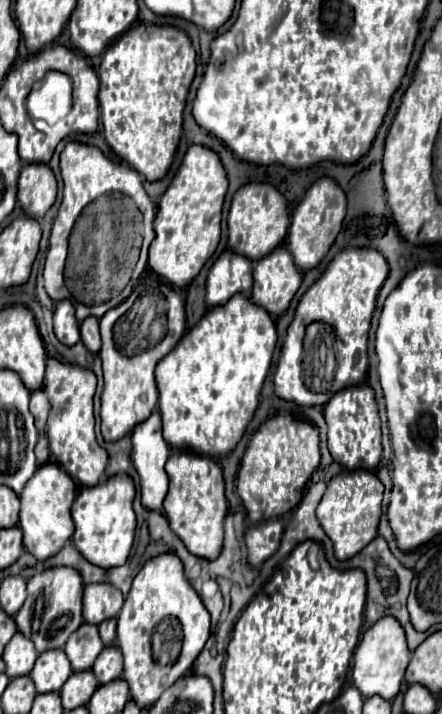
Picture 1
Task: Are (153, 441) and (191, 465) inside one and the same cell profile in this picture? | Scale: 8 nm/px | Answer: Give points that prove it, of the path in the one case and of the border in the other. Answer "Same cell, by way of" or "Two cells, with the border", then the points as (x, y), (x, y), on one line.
Two cells, with the border (162, 511), (170, 482), (165, 466), (173, 450)

